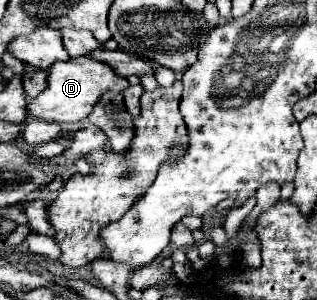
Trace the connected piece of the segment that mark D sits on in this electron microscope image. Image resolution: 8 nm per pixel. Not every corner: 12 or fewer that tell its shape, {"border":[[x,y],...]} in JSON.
{"border":[[82,56],[56,62],[28,114],[80,122],[128,80]]}

